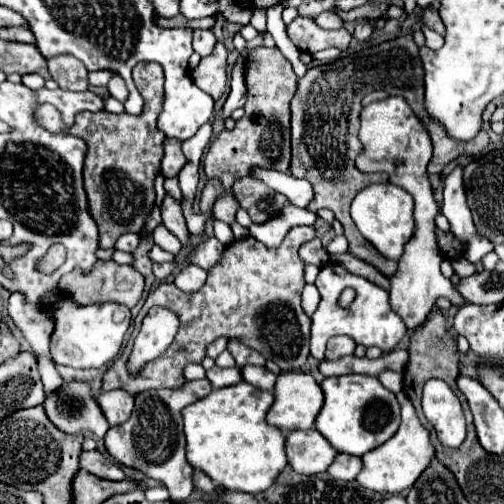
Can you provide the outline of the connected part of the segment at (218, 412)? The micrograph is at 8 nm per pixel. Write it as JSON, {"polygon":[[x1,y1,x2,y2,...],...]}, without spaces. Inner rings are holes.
{"polygon":[[239,382,213,390,203,400,183,408,189,464,205,472,217,486,227,490,247,494,265,492,287,466,285,438,279,428,265,422,265,414,271,404,271,392]]}

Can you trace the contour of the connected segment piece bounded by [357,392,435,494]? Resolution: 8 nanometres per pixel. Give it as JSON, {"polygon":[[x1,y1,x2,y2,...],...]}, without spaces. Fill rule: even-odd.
{"polygon":[[403,392,397,394,397,400,401,404,401,426,397,434,387,440,387,444,381,444,379,448,361,456,363,470,357,476,357,482,363,484,363,488,371,488,375,492,385,494,399,494,401,490,411,488,411,484,419,478,419,474,429,466,429,460,435,456,435,450,429,442,429,430,421,426,411,400,407,400]]}

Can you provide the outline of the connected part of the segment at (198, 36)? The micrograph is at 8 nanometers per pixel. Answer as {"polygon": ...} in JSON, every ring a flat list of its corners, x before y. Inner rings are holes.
{"polygon":[[198,29,193,32,193,48,195,48,195,52,197,52,201,58,209,56,209,54,213,52,215,44,217,44,217,38,215,38,215,34,211,32,211,29]]}

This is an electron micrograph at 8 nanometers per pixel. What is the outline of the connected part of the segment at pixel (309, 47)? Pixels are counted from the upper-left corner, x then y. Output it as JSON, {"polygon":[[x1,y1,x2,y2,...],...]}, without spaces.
{"polygon":[[297,16,287,26,287,36,301,52,309,54,315,54,331,46,347,50,351,42,351,34,347,30,323,30,311,16]]}

